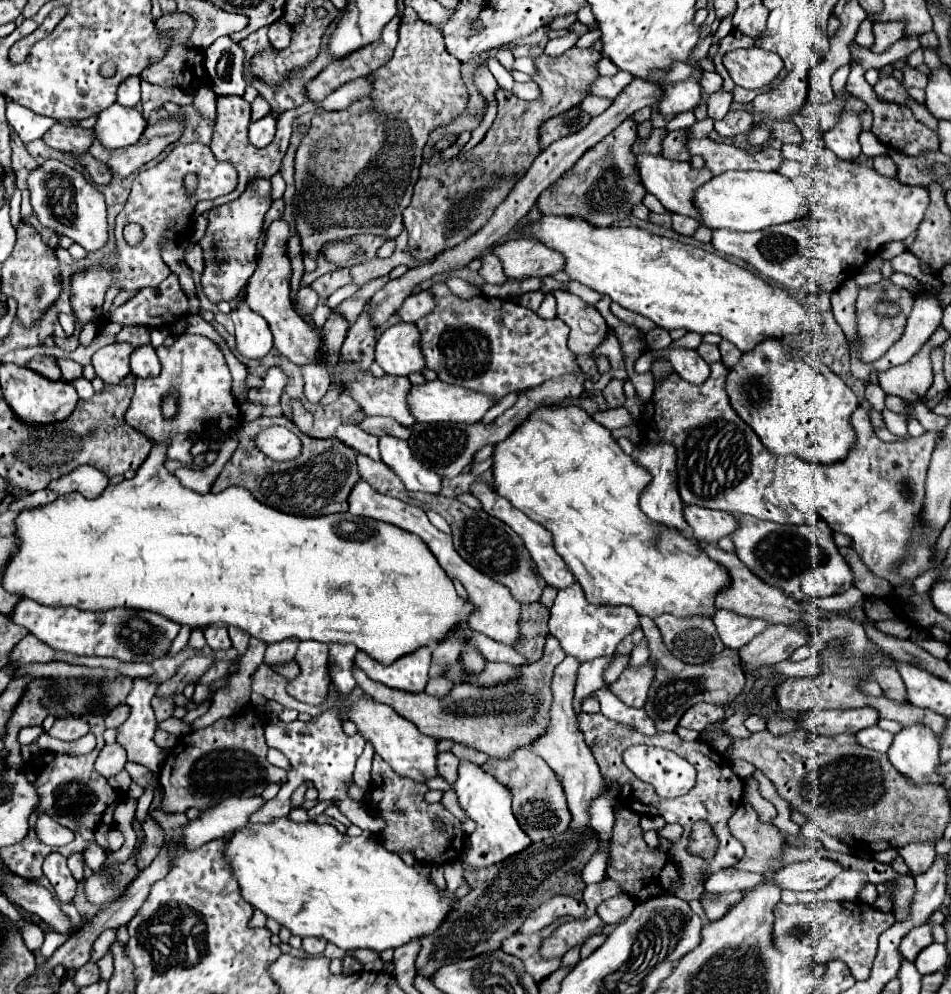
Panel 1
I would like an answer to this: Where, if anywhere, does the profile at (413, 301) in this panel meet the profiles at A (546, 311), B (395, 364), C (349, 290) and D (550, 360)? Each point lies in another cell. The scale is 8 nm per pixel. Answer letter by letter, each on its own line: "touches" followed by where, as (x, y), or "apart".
A: apart
B: touches (408, 322)
C: apart
D: touches (432, 308)

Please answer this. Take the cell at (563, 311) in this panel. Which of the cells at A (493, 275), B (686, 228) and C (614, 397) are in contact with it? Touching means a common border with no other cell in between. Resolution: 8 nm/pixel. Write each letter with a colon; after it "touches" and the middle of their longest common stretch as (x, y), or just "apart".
A: apart
B: apart
C: apart

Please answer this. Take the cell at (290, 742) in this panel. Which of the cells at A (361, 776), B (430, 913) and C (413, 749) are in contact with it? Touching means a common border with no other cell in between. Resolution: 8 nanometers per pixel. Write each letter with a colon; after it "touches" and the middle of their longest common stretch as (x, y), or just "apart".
A: touches (356, 762)
B: touches (266, 824)
C: touches (362, 736)

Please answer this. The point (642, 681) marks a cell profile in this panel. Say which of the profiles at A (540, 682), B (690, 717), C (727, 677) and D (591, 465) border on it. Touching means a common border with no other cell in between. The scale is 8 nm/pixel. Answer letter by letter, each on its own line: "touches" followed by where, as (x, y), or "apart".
A: apart
B: apart
C: touches (652, 682)
D: apart

